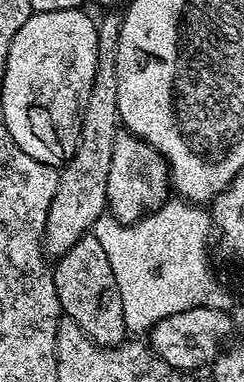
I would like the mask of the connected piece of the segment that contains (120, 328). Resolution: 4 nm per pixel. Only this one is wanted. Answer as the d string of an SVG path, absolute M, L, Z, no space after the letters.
M92 233L82 235L72 245L72 249L68 249L68 253L57 256L52 270L56 293L65 318L76 321L76 325L80 325L80 329L84 329L86 336L98 347L113 349L127 342L124 301L120 301L116 273L112 273L112 265L108 265L104 248Z

